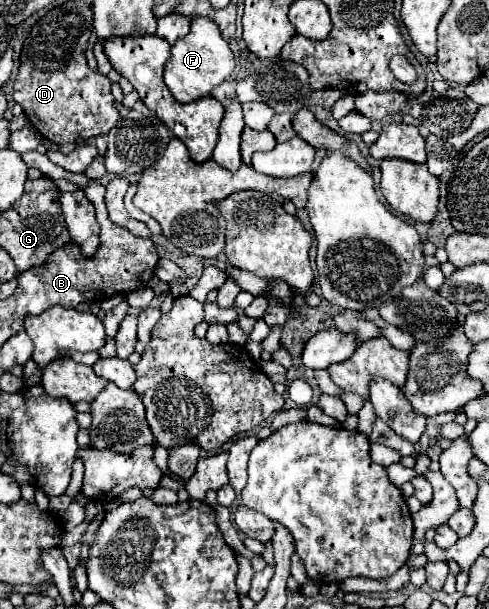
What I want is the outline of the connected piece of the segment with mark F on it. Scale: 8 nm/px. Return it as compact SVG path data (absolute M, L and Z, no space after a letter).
M196 17L192 19L190 33L172 45L172 55L164 67L164 83L174 95L174 99L178 99L180 103L190 103L210 95L214 87L218 87L226 81L226 77L230 77L234 67L234 55L228 43L220 37L216 23L208 17Z

